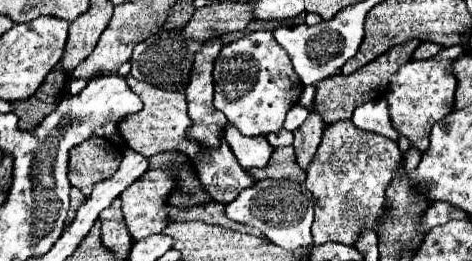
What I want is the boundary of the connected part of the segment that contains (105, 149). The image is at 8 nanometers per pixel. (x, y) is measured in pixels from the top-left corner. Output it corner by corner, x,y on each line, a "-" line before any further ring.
91,138
69,152
69,182
89,196
93,184
111,178
121,164
121,150
105,138

